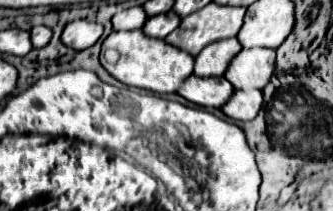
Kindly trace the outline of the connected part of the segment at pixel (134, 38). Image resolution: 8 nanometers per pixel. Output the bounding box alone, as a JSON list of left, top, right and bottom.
[101,30,195,94]

